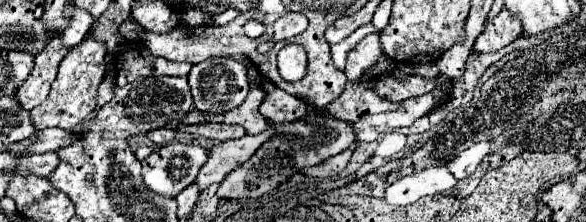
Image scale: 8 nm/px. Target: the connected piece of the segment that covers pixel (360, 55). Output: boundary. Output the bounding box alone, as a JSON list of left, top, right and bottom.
[344,33,382,79]

